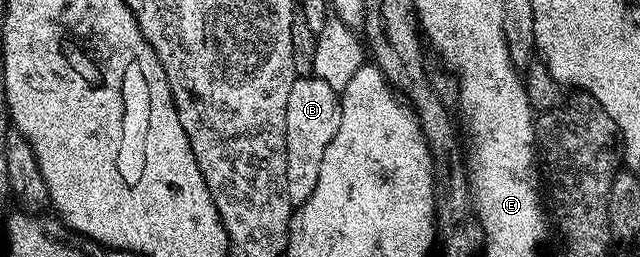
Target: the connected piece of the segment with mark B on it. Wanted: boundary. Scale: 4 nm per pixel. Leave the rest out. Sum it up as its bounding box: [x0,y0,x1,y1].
[285,76,341,204]

